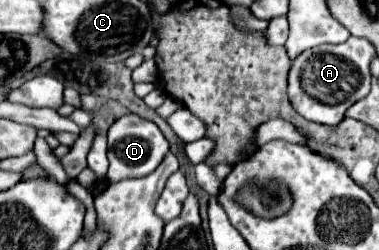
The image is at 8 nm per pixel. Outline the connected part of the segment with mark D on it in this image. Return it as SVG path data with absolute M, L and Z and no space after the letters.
M128 113L120 117L110 129L108 129L108 159L110 159L110 169L108 169L108 183L118 183L122 179L130 177L144 177L152 173L162 159L166 157L170 145L162 131L156 127L156 123L138 117L136 113Z

